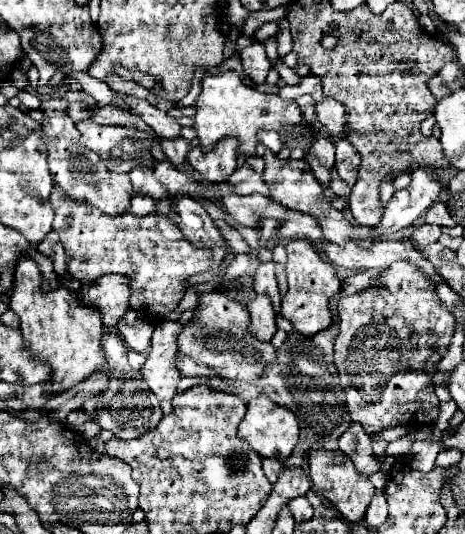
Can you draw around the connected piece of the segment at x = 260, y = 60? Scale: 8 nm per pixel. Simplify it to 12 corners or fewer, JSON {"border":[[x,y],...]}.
{"border":[[241,35],[237,51],[245,73],[265,83],[271,69],[265,47],[255,37]]}

